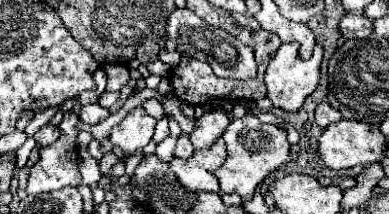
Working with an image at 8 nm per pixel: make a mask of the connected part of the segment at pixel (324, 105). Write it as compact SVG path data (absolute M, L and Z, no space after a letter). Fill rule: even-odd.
M323 100L323 102L317 106L317 110L315 110L315 122L317 122L321 128L327 128L329 124L333 124L333 122L337 122L337 120L341 120L341 114L337 114L337 110L331 108L327 100Z

